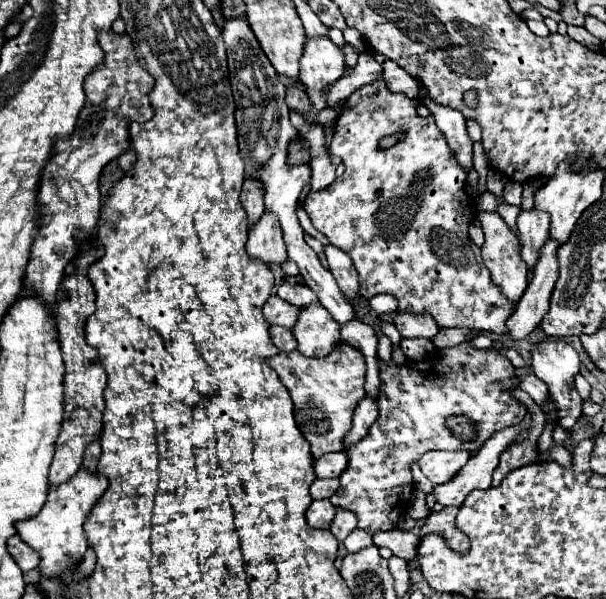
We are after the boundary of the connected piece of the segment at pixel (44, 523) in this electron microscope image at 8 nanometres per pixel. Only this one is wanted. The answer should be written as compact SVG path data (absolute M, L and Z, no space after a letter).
M80 467L72 479L48 489L48 499L36 517L16 523L18 535L32 549L36 549L38 555L42 557L40 573L44 573L48 577L56 577L62 571L66 571L74 561L84 557L86 547L88 547L88 539L86 539L82 525L84 525L86 515L90 513L92 505L102 497L102 493L106 489L108 489L106 477L94 475L88 469Z

